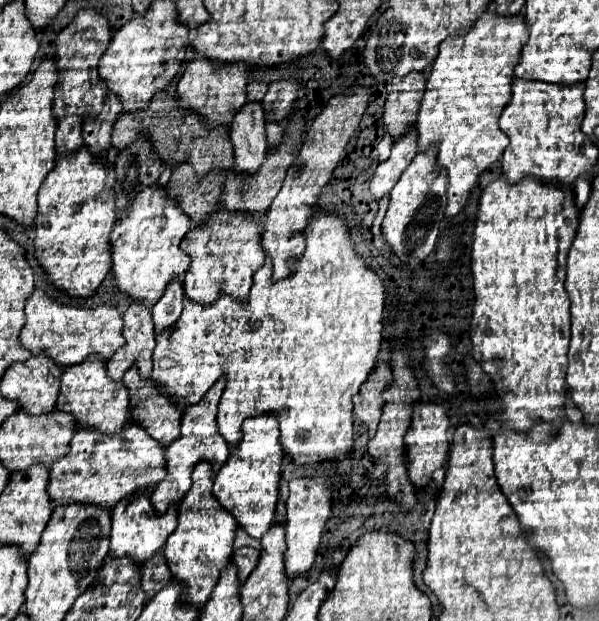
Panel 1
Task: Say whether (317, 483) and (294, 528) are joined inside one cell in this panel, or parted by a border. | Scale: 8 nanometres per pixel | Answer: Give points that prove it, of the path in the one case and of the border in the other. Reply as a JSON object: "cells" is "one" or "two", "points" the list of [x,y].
{"cells":"one","points":[[301,516]]}

